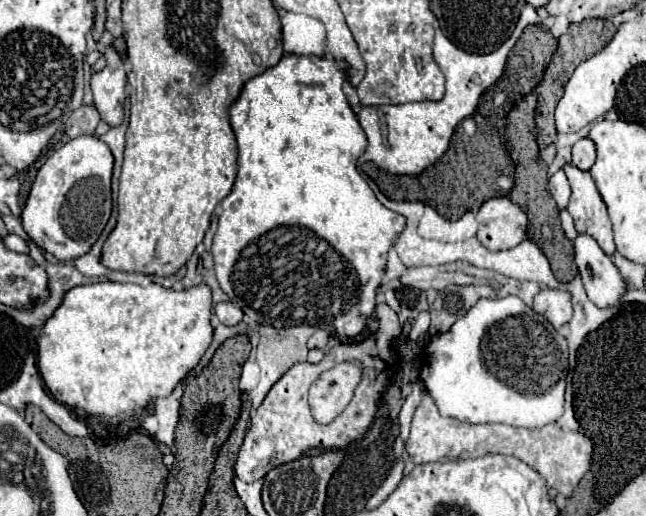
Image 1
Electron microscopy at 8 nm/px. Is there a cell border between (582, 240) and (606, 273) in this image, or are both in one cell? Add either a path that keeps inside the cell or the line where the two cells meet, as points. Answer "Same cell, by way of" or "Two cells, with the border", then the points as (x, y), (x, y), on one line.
Same cell, by way of (601, 269)

